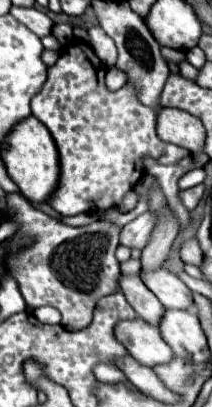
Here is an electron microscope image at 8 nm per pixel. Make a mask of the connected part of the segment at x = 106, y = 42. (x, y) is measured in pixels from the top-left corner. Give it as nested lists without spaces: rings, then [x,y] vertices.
[[[91,27],[89,37],[91,37],[91,47],[100,61],[106,67],[114,66],[117,61],[117,49],[113,39],[101,27]]]

